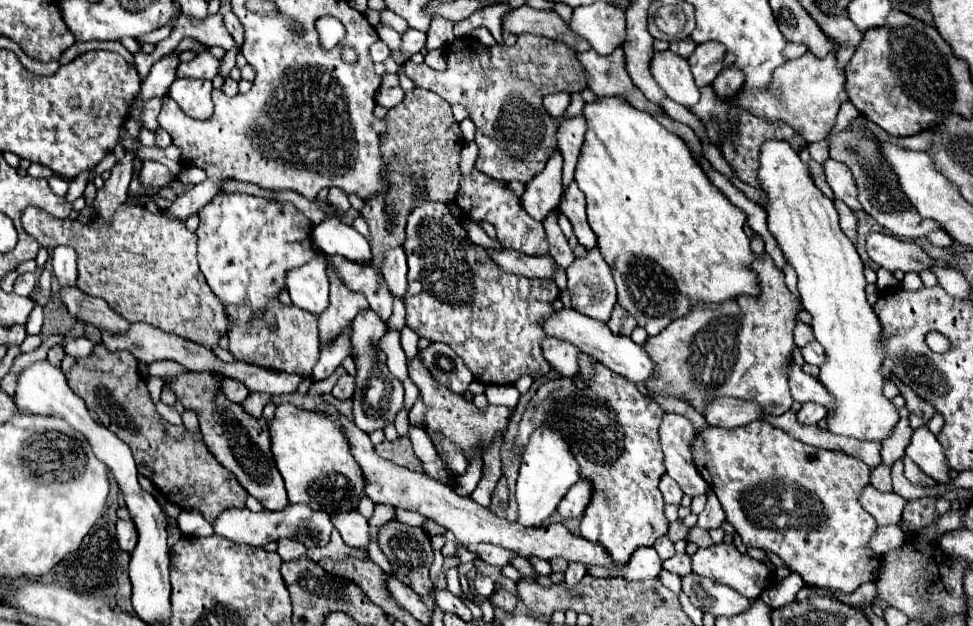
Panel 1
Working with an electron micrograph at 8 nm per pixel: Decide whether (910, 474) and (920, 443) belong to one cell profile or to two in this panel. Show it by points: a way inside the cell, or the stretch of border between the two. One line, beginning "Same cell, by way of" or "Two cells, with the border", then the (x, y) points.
Two cells, with the border (906, 455), (925, 474), (934, 478), (938, 483)

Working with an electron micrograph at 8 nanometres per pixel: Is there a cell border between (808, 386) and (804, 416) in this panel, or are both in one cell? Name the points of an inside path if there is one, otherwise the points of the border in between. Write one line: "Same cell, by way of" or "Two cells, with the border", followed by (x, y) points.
Two cells, with the border (803, 404), (807, 402), (814, 402), (815, 404), (820, 404), (821, 406), (823, 406), (823, 408), (827, 409), (828, 413)

